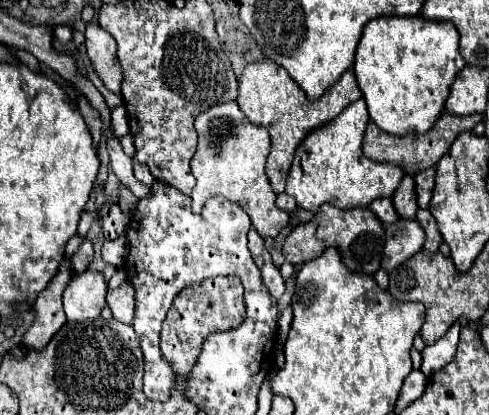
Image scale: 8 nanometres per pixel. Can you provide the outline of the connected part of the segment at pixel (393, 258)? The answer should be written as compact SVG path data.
M397 220L395 224L385 228L385 236L387 242L383 248L381 268L387 272L407 262L407 258L413 258L425 242L425 234L417 220Z

